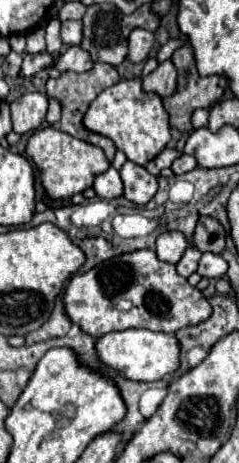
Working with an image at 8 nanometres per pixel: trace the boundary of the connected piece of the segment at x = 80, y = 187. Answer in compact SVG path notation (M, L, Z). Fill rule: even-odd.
M54 127L34 131L26 143L26 153L40 169L42 185L52 199L70 199L74 193L82 193L84 189L92 187L94 179L110 167L100 147L86 143L82 139L76 139Z

